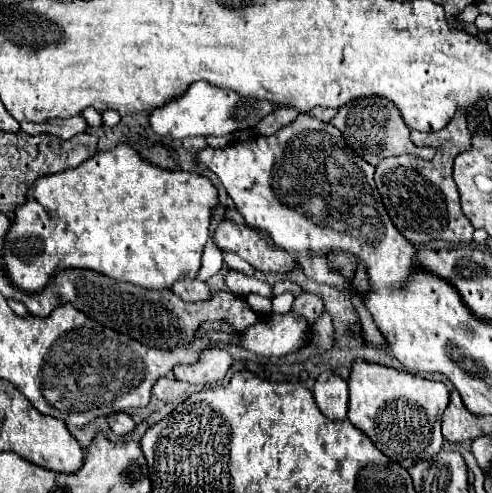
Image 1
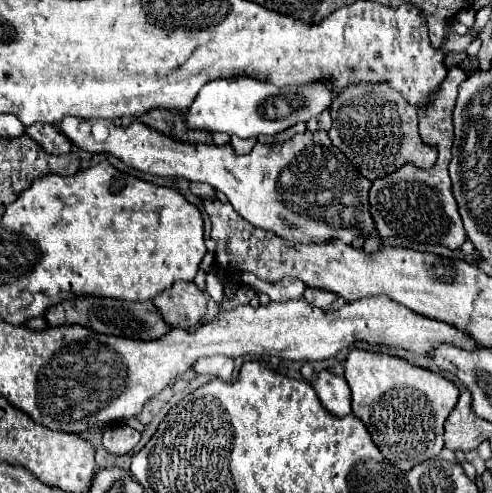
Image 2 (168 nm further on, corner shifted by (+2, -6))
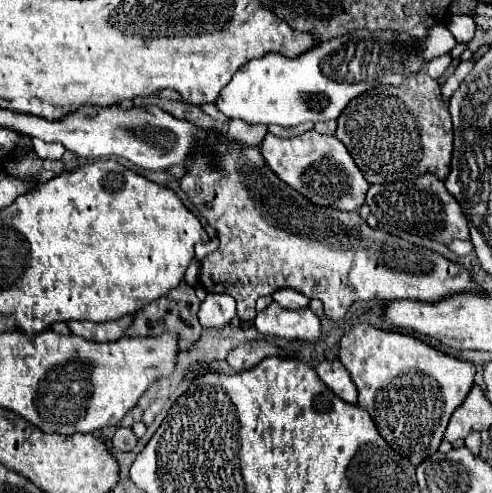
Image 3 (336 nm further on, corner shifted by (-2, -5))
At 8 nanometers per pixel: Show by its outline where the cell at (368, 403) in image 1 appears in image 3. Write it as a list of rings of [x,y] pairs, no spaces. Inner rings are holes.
[[[365,323],[341,337],[339,361],[357,385],[359,405],[369,411],[381,437],[413,465],[439,449],[449,417],[467,397],[475,377],[475,367],[467,361],[449,357],[415,337],[379,331]]]

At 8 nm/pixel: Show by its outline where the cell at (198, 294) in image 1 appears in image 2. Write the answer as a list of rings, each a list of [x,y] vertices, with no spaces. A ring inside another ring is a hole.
[[[175,282],[153,298],[157,310],[169,326],[189,330],[207,312],[207,294],[195,286],[195,282]]]

